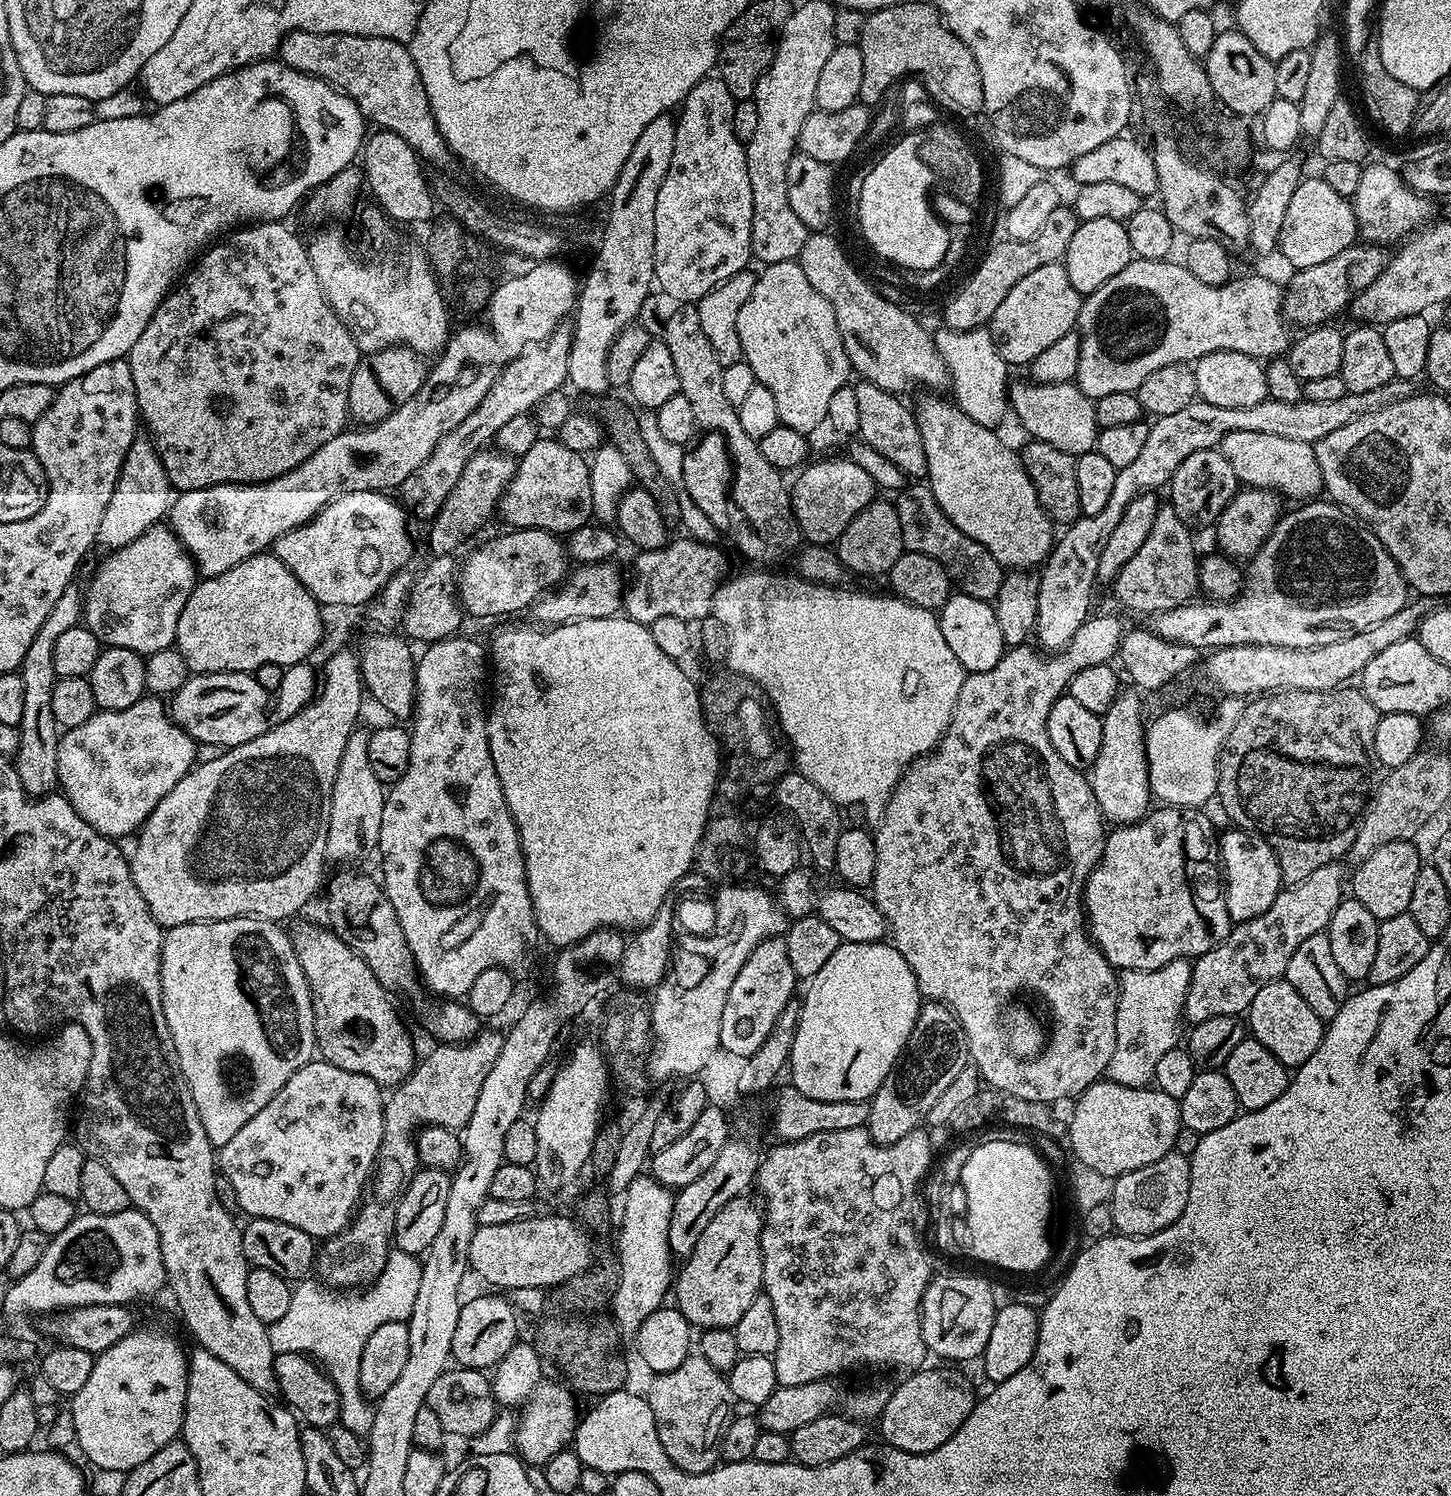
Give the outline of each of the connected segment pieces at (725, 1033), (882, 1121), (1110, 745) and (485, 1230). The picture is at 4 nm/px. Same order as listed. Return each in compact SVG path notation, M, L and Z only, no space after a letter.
M783 938L764 940L746 958L746 966L738 970L738 978L734 978L734 986L730 986L730 994L726 994L726 1007L722 1009L722 1034L720 1035L720 1046L732 1054L740 1057L748 1057L765 1042L770 1030L774 1030L774 1022L786 1010L786 1006L793 1003L792 991L798 985L798 978L794 974L794 966L790 966L790 954L786 954L786 942Z
M939 1002L921 1003L908 1047L872 1095L866 1125L872 1141L893 1144L898 1138L917 1131L925 1123L925 1116L934 1102L969 1064L968 1043L955 1014Z
M1124 686L1117 691L1112 705L1102 713L1102 746L1090 769L1094 798L1100 803L1100 813L1112 826L1136 824L1148 815L1154 797L1148 777L1146 754L1146 719L1140 713L1141 693L1135 687Z
M533 1214L514 1222L502 1222L502 1226L477 1227L468 1251L471 1271L484 1276L485 1282L493 1284L496 1290L518 1287L552 1290L581 1276L593 1267L592 1244L588 1241L589 1233L573 1217L572 1220L568 1216Z

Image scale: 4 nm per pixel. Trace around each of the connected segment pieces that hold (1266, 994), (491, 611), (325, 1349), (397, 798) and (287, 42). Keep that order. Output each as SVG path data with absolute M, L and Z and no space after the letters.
M1283 978L1258 990L1254 1002L1250 1002L1248 1007L1246 1024L1255 1040L1262 1042L1262 1046L1266 1046L1266 1050L1270 1050L1270 1054L1274 1054L1274 1058L1278 1058L1278 1062L1282 1062L1289 1070L1305 1064L1310 1054L1318 1050L1326 1027L1325 1021L1320 1020L1310 1006L1306 1006L1302 994L1298 994L1298 990L1294 990L1294 986L1290 986Z
M518 528L508 530L505 536L497 540L488 540L481 548L476 548L464 564L458 568L458 599L460 607L469 617L472 616L508 616L511 612L531 609L532 605L556 587L570 571L570 557L562 547L559 535L538 530L537 528Z
M399 1250L389 1251L388 1261L383 1272L367 1285L365 1292L360 1290L337 1290L335 1287L327 1288L327 1283L316 1278L305 1278L292 1289L290 1307L286 1314L278 1318L278 1322L268 1325L270 1346L278 1352L303 1352L319 1362L325 1372L331 1376L334 1386L340 1395L339 1423L346 1426L346 1430L354 1430L354 1434L367 1437L372 1425L374 1411L370 1400L360 1390L359 1367L362 1361L362 1350L370 1334L383 1323L407 1321L414 1310L414 1300L418 1298L418 1284L422 1282L422 1264L419 1259Z
M457 634L447 640L438 640L435 644L427 645L423 649L424 653L419 653L416 660L416 707L412 709L410 717L410 748L409 762L406 766L406 774L402 774L402 778L396 781L387 789L384 798L384 809L382 810L382 826L380 827L380 843L378 852L381 852L380 860L384 863L384 880L382 879L382 887L384 893L390 898L390 902L394 906L394 910L398 914L398 922L402 922L402 934L406 934L406 942L410 946L410 950L416 959L417 969L422 977L423 983L428 984L433 988L435 995L440 998L464 998L467 997L471 984L474 978L478 978L478 974L482 974L482 970L490 970L491 968L501 968L506 970L514 978L520 976L528 976L532 972L532 967L536 964L536 943L541 943L542 937L540 929L536 927L536 919L534 918L534 910L530 902L530 892L528 883L524 881L524 855L520 850L520 835L514 826L514 820L510 814L510 810L506 806L506 798L502 794L502 786L498 782L498 770L494 770L494 762L490 758L490 746L488 745L488 718L486 715L486 688L484 692L484 672L486 676L486 648L479 644L476 640L467 640L464 634Z
M289 32L278 49L278 59L286 66L298 70L302 74L310 74L314 78L322 78L332 84L340 92L346 93L358 106L365 121L369 125L386 132L396 132L416 152L421 161L428 160L436 170L451 169L454 164L452 147L446 142L434 114L430 110L430 102L426 98L426 86L422 86L422 78L418 74L418 66L414 66L414 58L408 53L407 43L390 38L374 38L358 34L314 34L313 32Z

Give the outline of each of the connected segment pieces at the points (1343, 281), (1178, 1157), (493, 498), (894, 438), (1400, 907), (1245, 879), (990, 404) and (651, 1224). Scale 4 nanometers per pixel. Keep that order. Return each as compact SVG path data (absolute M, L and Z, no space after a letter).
M1367 242L1357 243L1355 246L1342 250L1342 254L1334 254L1327 262L1318 262L1318 266L1306 266L1291 274L1292 281L1284 292L1284 319L1293 325L1319 326L1331 321L1340 311L1347 309L1356 295L1378 274L1382 274L1386 263L1385 249Z
M1173 1150L1158 1158L1158 1162L1142 1166L1142 1170L1130 1170L1115 1177L1110 1197L1115 1231L1121 1236L1153 1236L1166 1230L1188 1205L1191 1165L1189 1157Z
M488 446L478 451L466 463L466 468L462 470L462 476L454 485L449 497L442 504L442 508L437 513L435 519L431 521L432 527L432 552L436 554L448 554L453 550L455 544L463 542L467 536L472 536L488 519L492 512L497 511L498 502L504 497L504 491L512 475L516 473L517 461L508 453Z
M860 382L860 384L857 383L855 385L855 390L858 394L859 439L863 441L863 443L871 446L874 450L878 450L878 454L882 454L882 458L894 462L894 466L898 466L898 470L902 470L905 477L927 477L928 467L926 466L926 450L922 450L922 434L918 430L915 411L913 411L909 405L907 408L907 406L900 401L903 399L901 399L897 393L882 390L882 386L874 386L867 382Z
M1399 840L1386 842L1386 846L1378 846L1366 862L1355 865L1350 876L1351 899L1362 902L1370 914L1378 921L1394 918L1408 910L1410 894L1414 890L1414 882L1418 879L1418 870L1422 867L1420 852L1415 848L1412 840Z
M1252 830L1231 831L1219 837L1218 860L1222 865L1226 910L1233 922L1241 924L1270 910L1274 898L1280 893L1282 881L1274 850L1263 836Z
M987 327L975 328L969 332L943 330L936 332L936 349L942 362L948 368L951 399L960 407L962 414L974 418L982 426L995 429L1010 412L1010 365L998 354Z
M641 1174L634 1182L630 1182L628 1191L623 1193L624 1213L620 1216L620 1281L615 1281L614 1291L610 1296L610 1308L612 1304L611 1319L615 1327L624 1334L635 1334L642 1322L654 1310L658 1310L665 1303L664 1295L669 1295L674 1284L674 1257L670 1250L668 1231L670 1230L670 1214L672 1213L672 1201L674 1192L671 1188L664 1187L651 1175Z

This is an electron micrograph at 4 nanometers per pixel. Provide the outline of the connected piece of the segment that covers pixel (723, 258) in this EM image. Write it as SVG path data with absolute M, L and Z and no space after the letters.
M709 74L699 80L686 94L683 104L678 109L676 120L676 137L674 138L674 158L670 158L670 170L666 170L666 178L662 182L662 190L658 190L658 202L654 202L654 277L659 291L670 294L670 298L695 302L710 294L714 286L726 282L734 274L745 271L749 267L748 260L753 259L752 247L750 246L750 226L754 222L754 194L750 191L750 170L746 166L746 154L744 153L745 141L739 140L734 134L734 106L738 103L726 90L726 82L722 82L719 75Z

